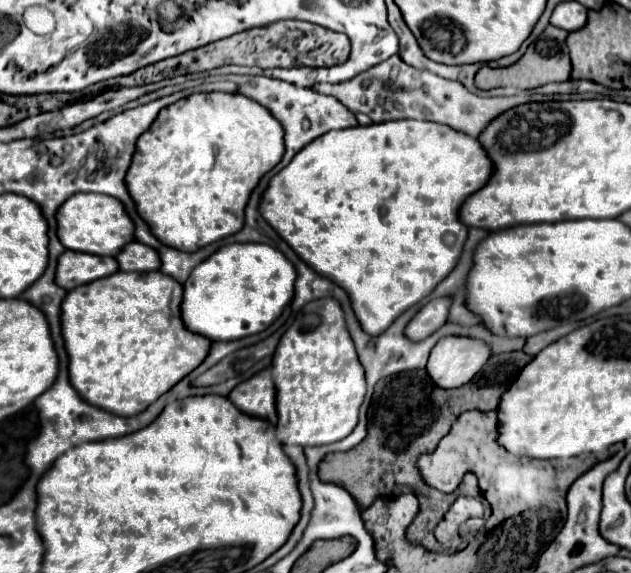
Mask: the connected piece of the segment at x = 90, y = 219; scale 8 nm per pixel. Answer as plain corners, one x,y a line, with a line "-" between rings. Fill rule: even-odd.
74,194
56,212
58,240
68,250
96,254
96,256
116,256
130,240
134,240
134,224
124,212
122,202
104,194

